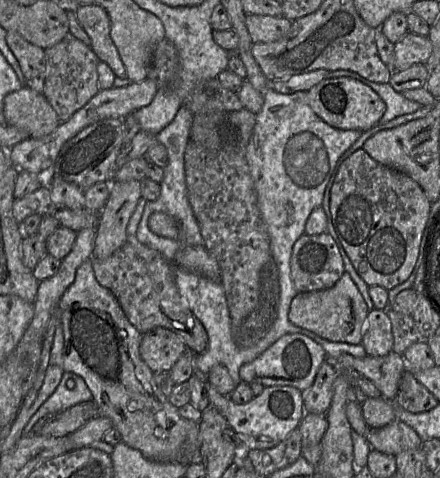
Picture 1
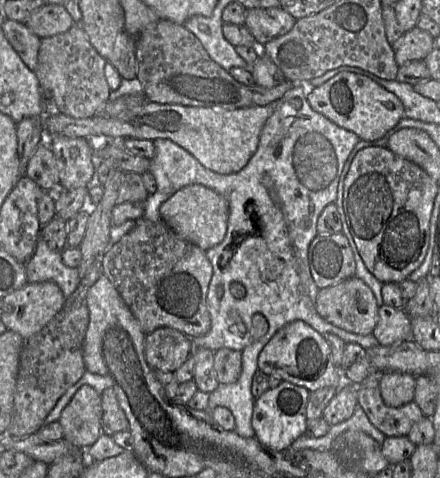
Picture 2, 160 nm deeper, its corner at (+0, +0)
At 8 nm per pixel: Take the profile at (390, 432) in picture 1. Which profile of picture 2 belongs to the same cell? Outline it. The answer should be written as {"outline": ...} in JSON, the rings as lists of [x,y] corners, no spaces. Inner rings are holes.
{"outline":[[[372,369],[357,386],[358,406],[386,437],[407,436],[411,427],[423,417],[422,411],[413,400],[400,407],[387,406],[380,392],[382,373]]]}

